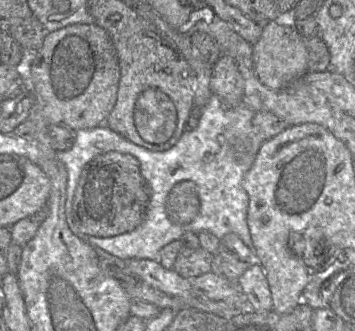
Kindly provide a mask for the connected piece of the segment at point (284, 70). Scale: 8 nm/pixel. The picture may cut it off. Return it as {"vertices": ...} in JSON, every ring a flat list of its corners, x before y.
{"vertices":[[272,21,262,25,262,34,252,48,256,75,270,89,280,90,307,72,307,49,291,24]]}

